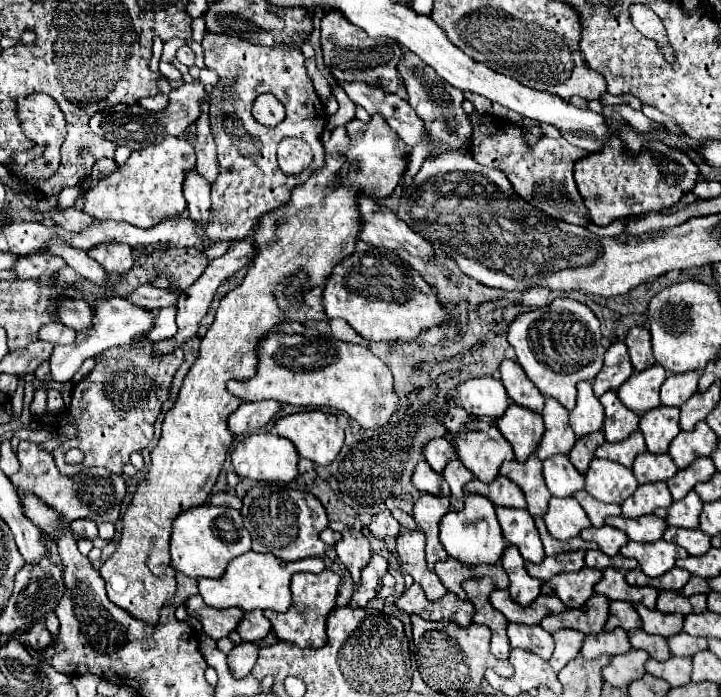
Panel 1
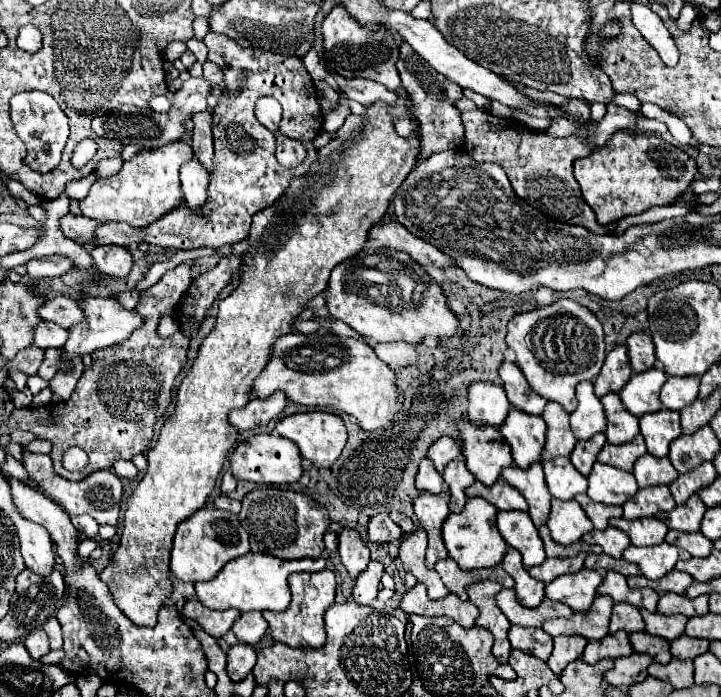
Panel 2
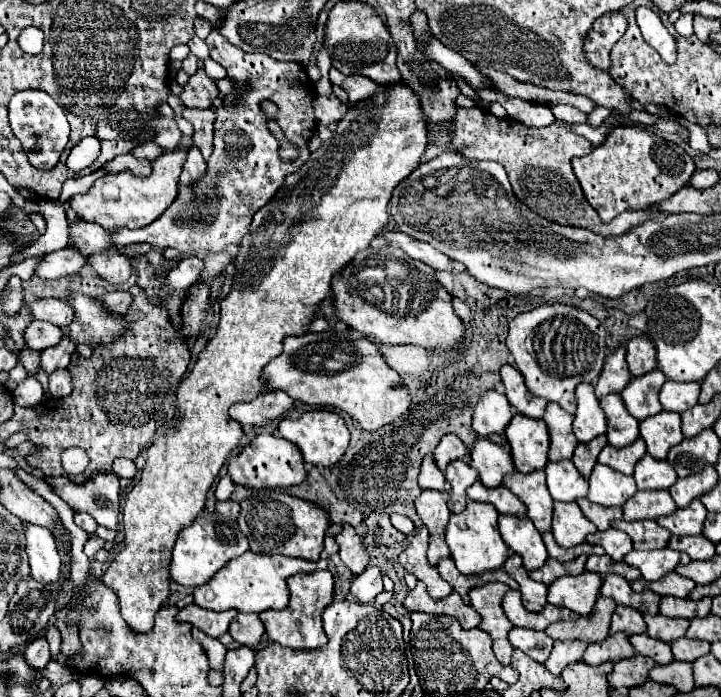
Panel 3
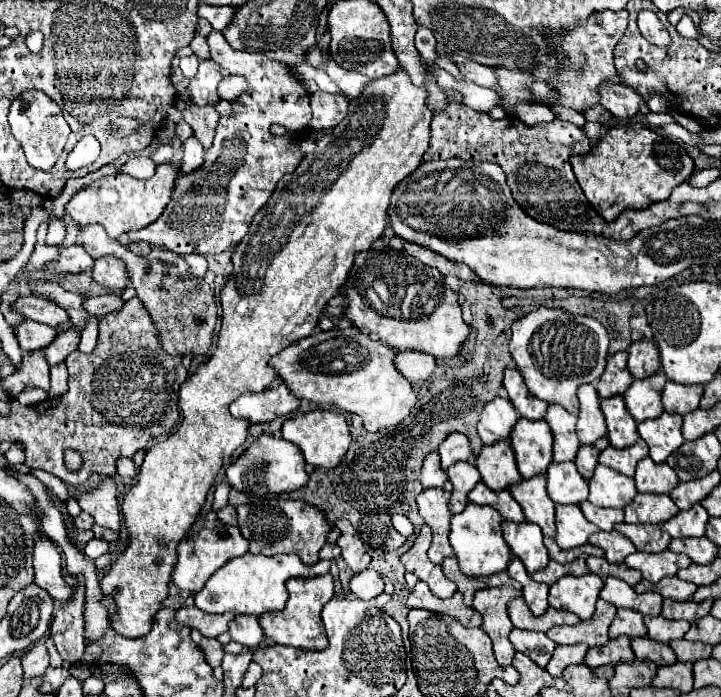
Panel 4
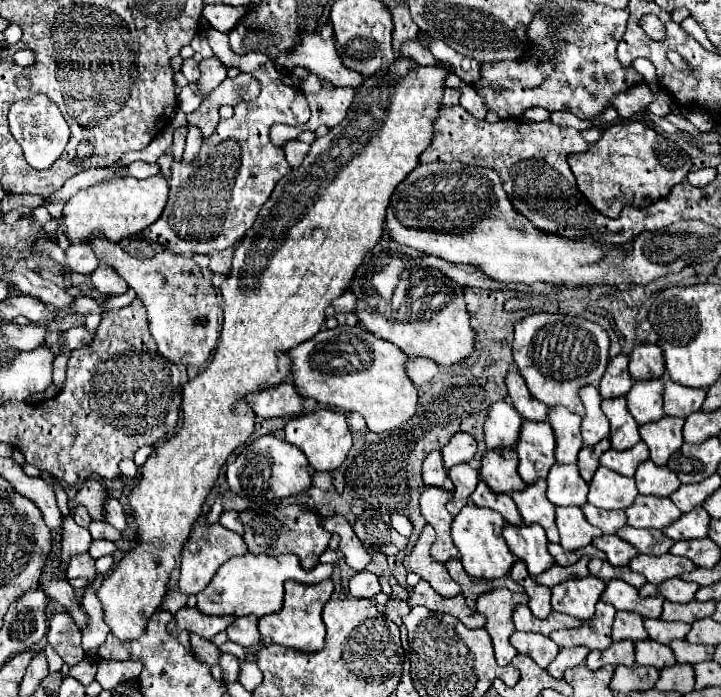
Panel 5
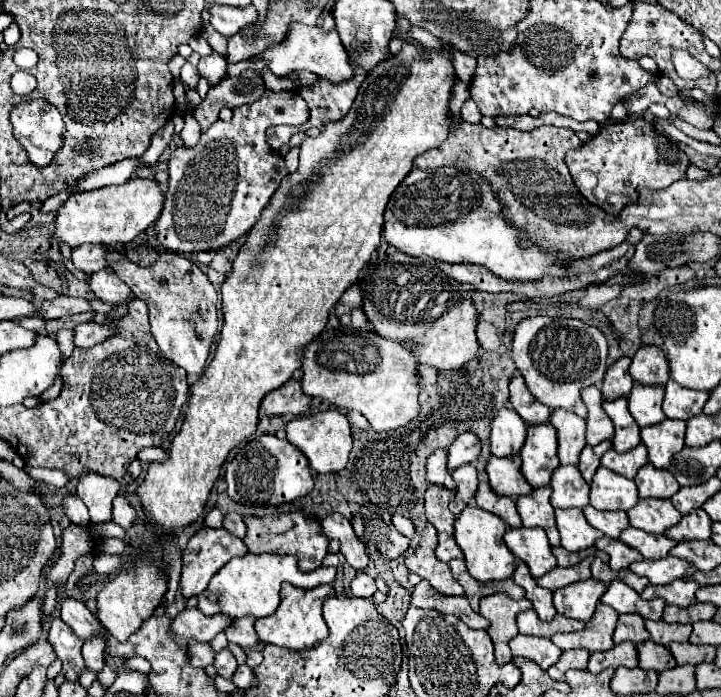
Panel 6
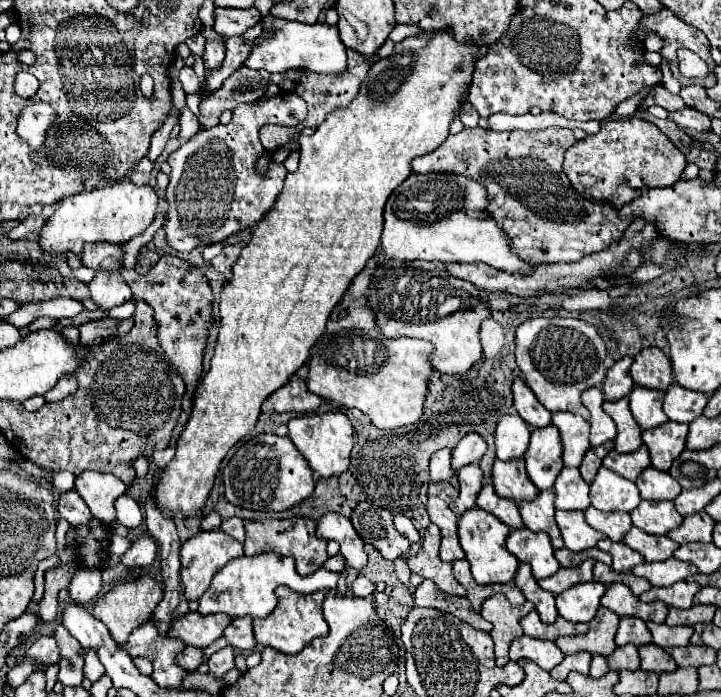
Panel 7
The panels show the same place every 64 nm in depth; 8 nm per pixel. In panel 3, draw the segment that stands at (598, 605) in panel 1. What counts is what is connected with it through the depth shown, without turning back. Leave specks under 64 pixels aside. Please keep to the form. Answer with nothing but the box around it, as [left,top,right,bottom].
[546,596,616,644]

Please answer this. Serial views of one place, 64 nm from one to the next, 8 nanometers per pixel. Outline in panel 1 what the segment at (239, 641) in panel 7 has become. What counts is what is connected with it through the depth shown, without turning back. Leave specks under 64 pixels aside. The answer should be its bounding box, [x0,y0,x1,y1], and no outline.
[236,610,270,642]

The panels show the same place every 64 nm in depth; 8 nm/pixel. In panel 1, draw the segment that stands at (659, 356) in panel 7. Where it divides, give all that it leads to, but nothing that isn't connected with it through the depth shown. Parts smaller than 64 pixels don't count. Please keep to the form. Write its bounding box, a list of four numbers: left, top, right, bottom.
[626,326,656,372]

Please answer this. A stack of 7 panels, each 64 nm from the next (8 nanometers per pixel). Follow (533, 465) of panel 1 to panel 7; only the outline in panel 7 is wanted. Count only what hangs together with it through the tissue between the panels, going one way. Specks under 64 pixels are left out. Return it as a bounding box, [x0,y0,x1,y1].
[520,490,564,550]

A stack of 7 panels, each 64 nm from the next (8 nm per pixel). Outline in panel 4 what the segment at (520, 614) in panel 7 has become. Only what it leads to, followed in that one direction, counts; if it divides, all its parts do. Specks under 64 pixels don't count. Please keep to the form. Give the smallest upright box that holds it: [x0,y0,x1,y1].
[474,586,522,666]

